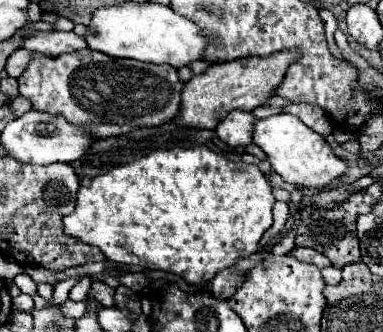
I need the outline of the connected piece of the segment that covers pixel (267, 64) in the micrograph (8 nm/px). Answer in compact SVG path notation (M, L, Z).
M280 51L266 59L262 57L248 57L236 59L228 63L214 63L204 73L192 75L190 81L182 87L182 101L178 115L174 117L176 123L192 129L216 129L218 121L222 121L230 111L252 111L258 105L274 95L274 89L282 81L286 67L296 59L294 51Z

